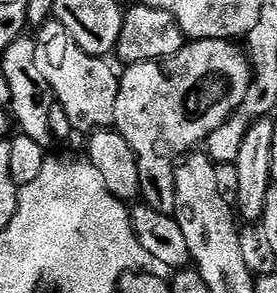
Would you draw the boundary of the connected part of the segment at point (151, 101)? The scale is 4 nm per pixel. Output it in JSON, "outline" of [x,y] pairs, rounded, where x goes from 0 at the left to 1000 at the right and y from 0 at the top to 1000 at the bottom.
{"outline":[[[845,143],[812,150],[819,167],[819,208],[812,229],[776,235],[747,249],[747,263],[718,263],[718,276],[697,297],[617,297],[617,222],[625,208],[592,201],[556,215],[477,215],[455,232],[458,246],[430,256],[430,314],[422,317],[422,372],[415,375],[412,444],[466,481],[466,495],[487,512],[491,529],[560,526],[592,536],[617,529],[661,529],[686,502],[704,502],[718,485],[758,478],[762,457],[787,433],[812,430],[816,413],[845,389],[874,345],[899,324],[913,297],[913,229],[895,191]]]}

